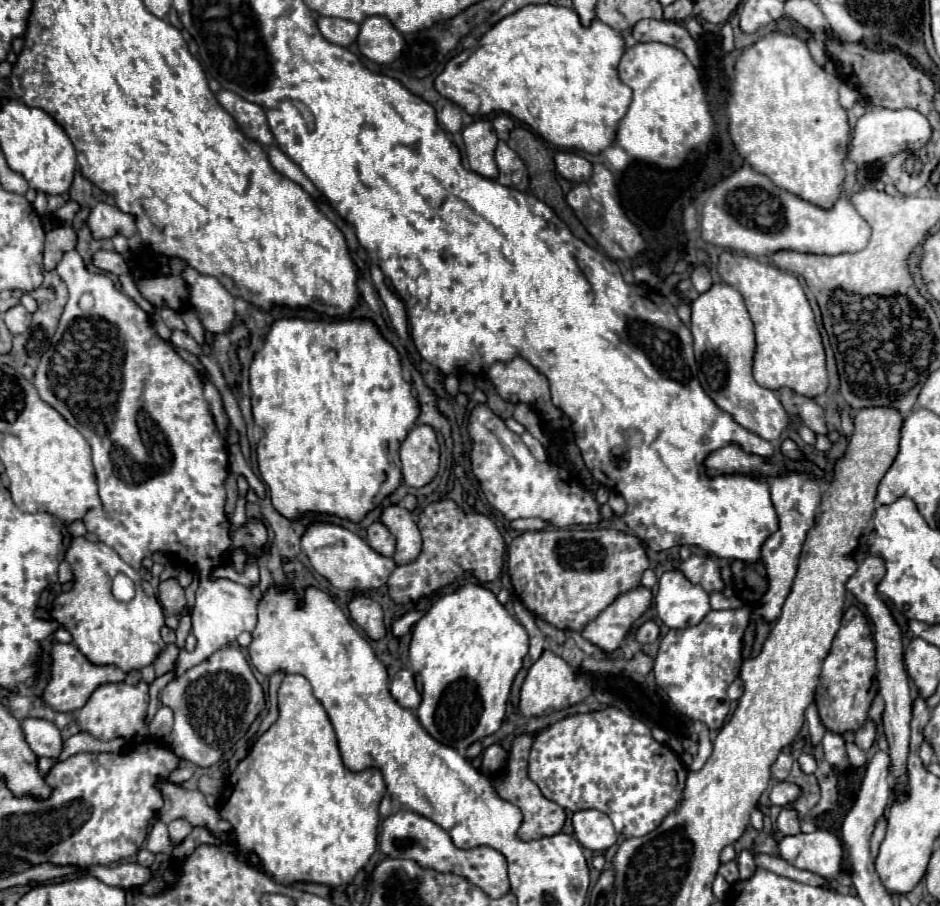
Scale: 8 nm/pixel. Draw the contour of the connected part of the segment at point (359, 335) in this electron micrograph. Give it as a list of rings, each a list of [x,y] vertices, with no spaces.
[[[283,318],[271,326],[267,334],[265,346],[255,354],[251,362],[251,402],[253,402],[253,418],[255,424],[263,428],[265,436],[257,446],[257,462],[261,480],[269,486],[269,494],[275,510],[287,520],[299,520],[299,514],[331,514],[343,520],[361,522],[367,512],[377,508],[387,496],[391,496],[401,484],[401,468],[399,468],[399,446],[407,438],[419,416],[419,404],[411,394],[411,386],[401,376],[401,362],[397,350],[377,332],[373,322],[369,320],[339,320],[339,322],[309,322],[301,318]]]

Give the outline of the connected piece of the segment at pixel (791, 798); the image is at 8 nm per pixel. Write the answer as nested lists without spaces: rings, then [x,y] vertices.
[[[777,782],[769,794],[769,800],[771,804],[777,804],[777,806],[787,806],[787,804],[793,804],[799,796],[803,794],[803,790],[793,784],[793,782]]]

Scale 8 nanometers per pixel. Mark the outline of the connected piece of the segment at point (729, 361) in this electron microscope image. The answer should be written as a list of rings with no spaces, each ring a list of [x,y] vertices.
[[[717,282],[707,292],[699,294],[699,298],[691,302],[691,334],[701,388],[713,396],[711,400],[721,410],[729,412],[737,424],[765,440],[777,440],[787,426],[789,416],[777,394],[755,384],[751,376],[755,338],[743,296],[725,282]]]

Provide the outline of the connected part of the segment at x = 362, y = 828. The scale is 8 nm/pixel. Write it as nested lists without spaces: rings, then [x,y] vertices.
[[[285,674],[279,688],[279,718],[277,722],[255,742],[249,756],[239,762],[229,776],[229,788],[223,792],[219,814],[231,824],[227,832],[229,842],[223,842],[205,828],[193,828],[193,832],[173,850],[173,860],[181,862],[193,854],[201,844],[213,844],[247,862],[251,854],[259,858],[255,870],[267,874],[273,882],[293,886],[295,882],[321,884],[337,890],[349,884],[355,874],[369,862],[377,848],[379,826],[379,802],[385,794],[383,774],[375,768],[363,772],[349,772],[337,748],[337,738],[329,716],[321,702],[313,696],[311,684],[299,674]]]

